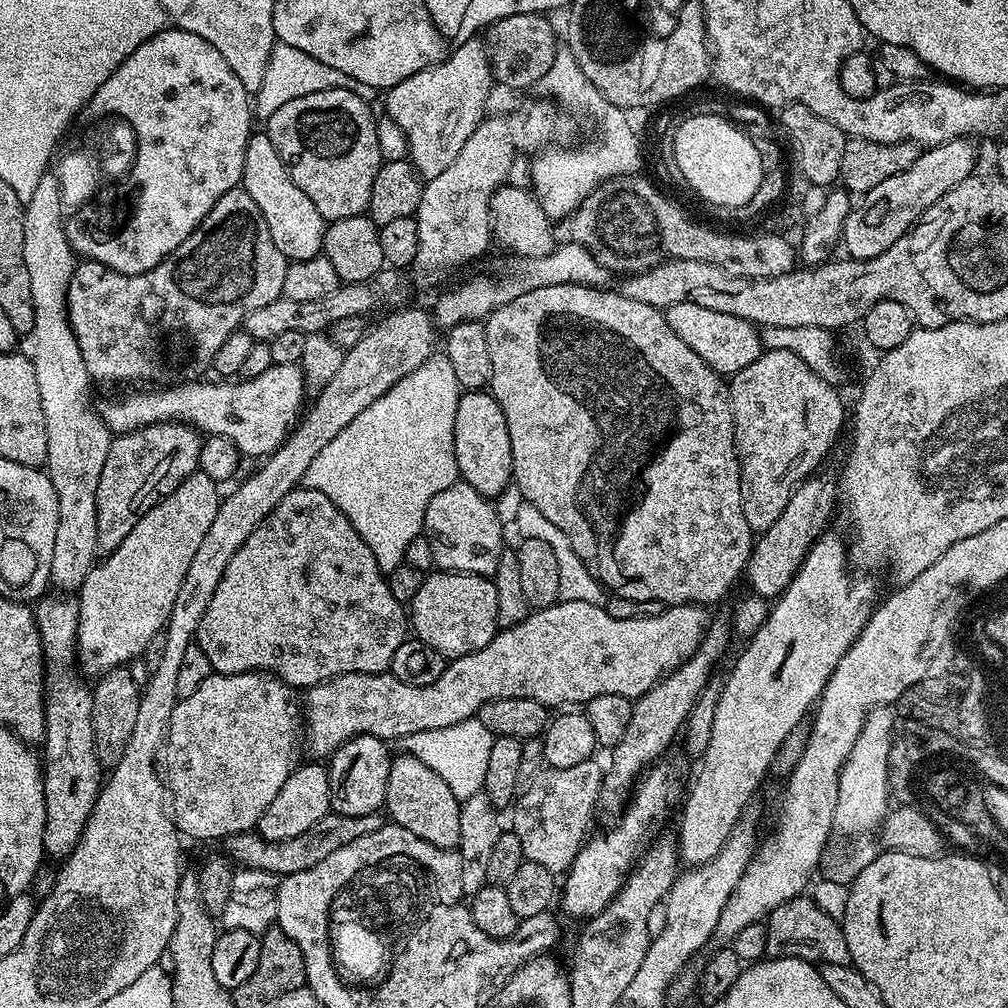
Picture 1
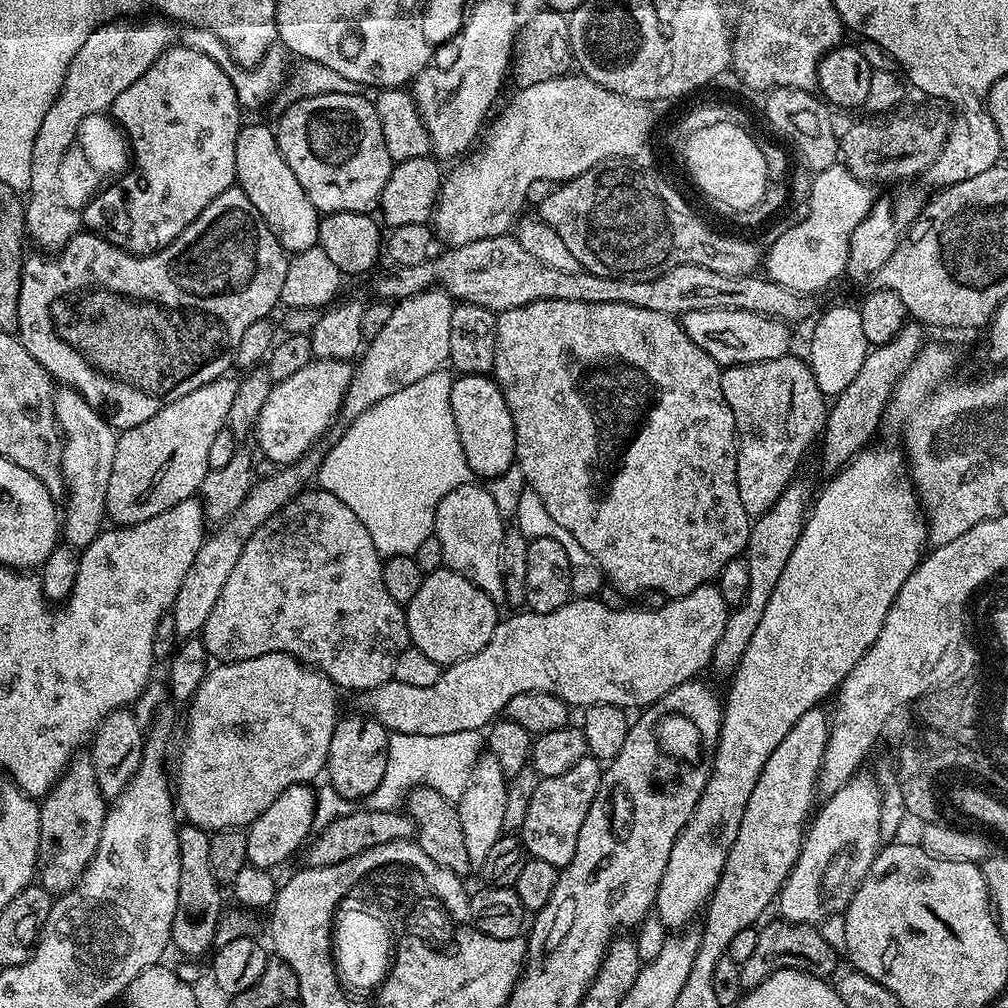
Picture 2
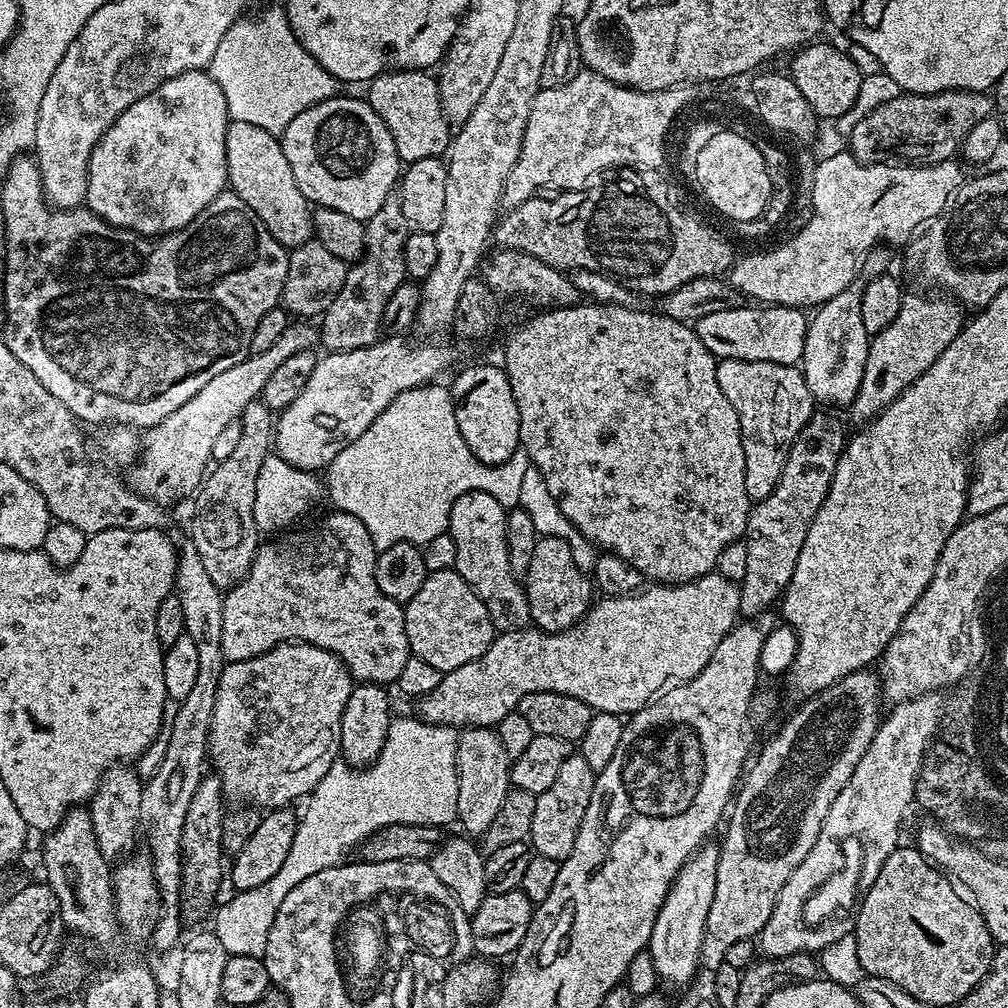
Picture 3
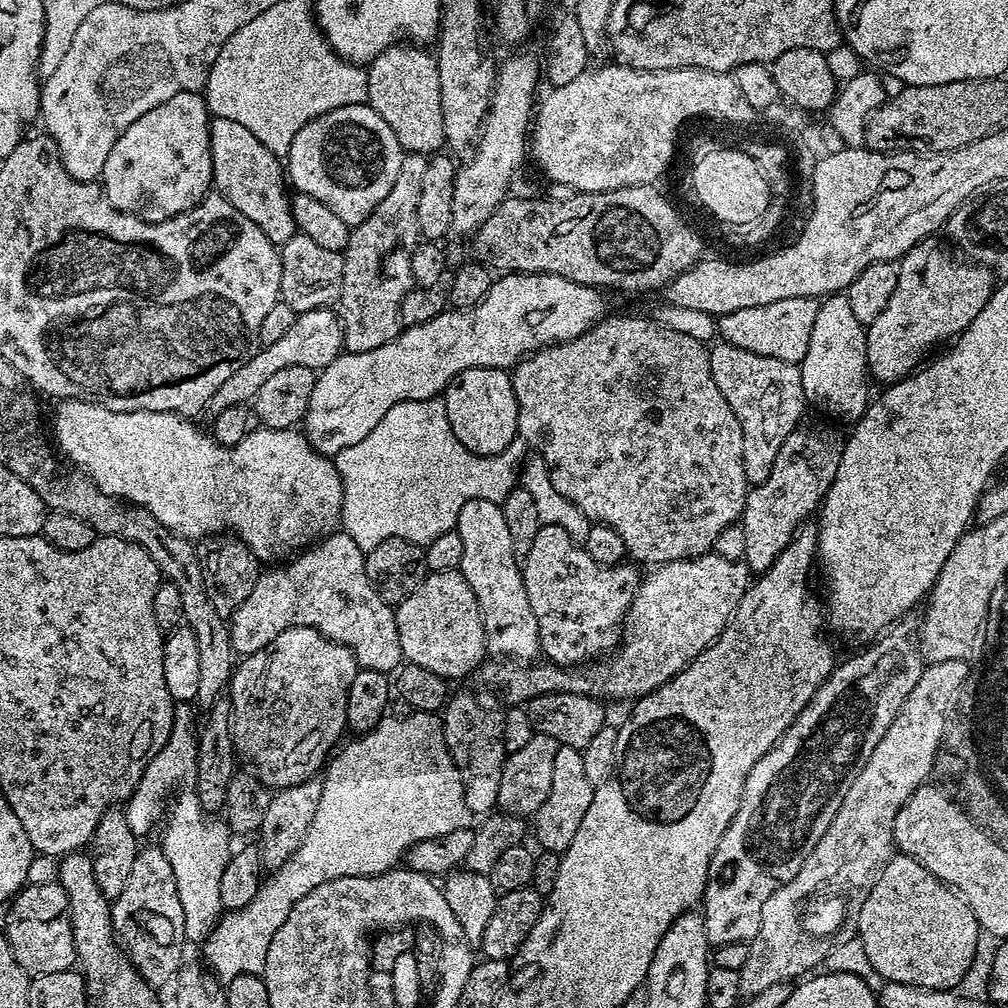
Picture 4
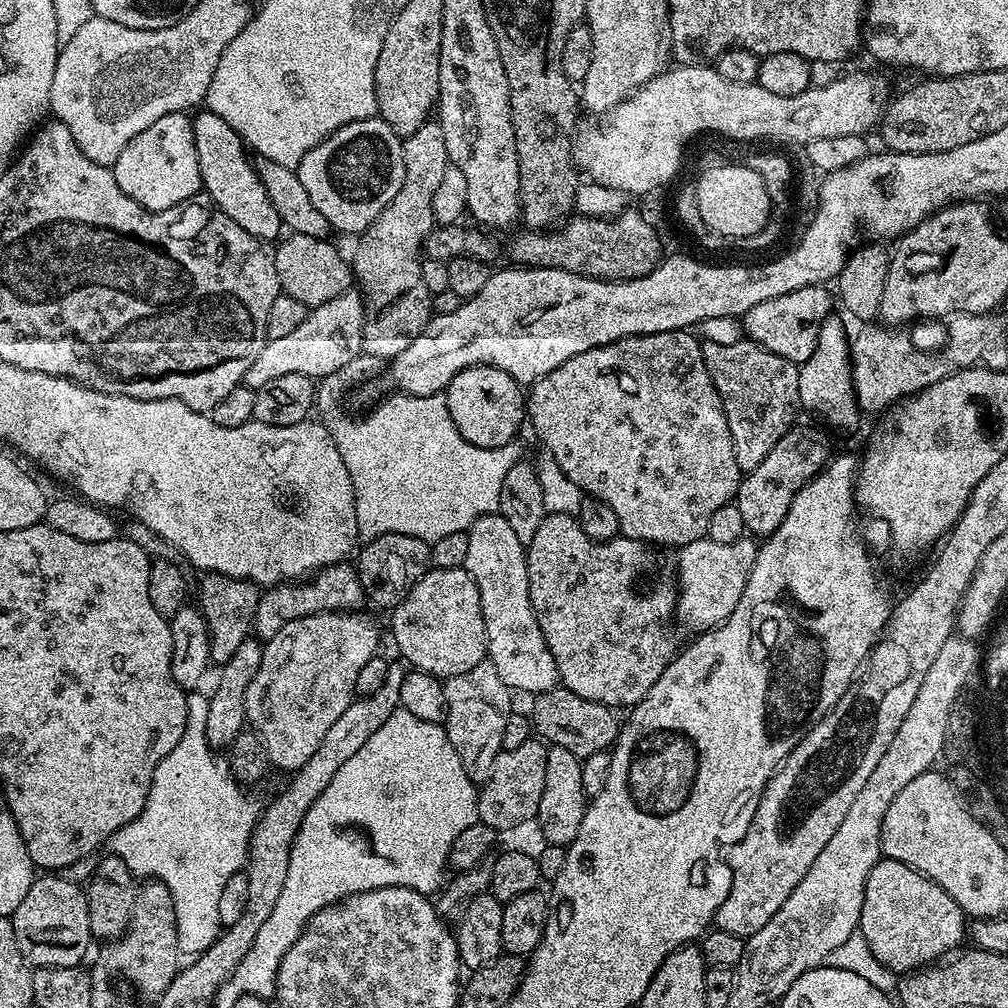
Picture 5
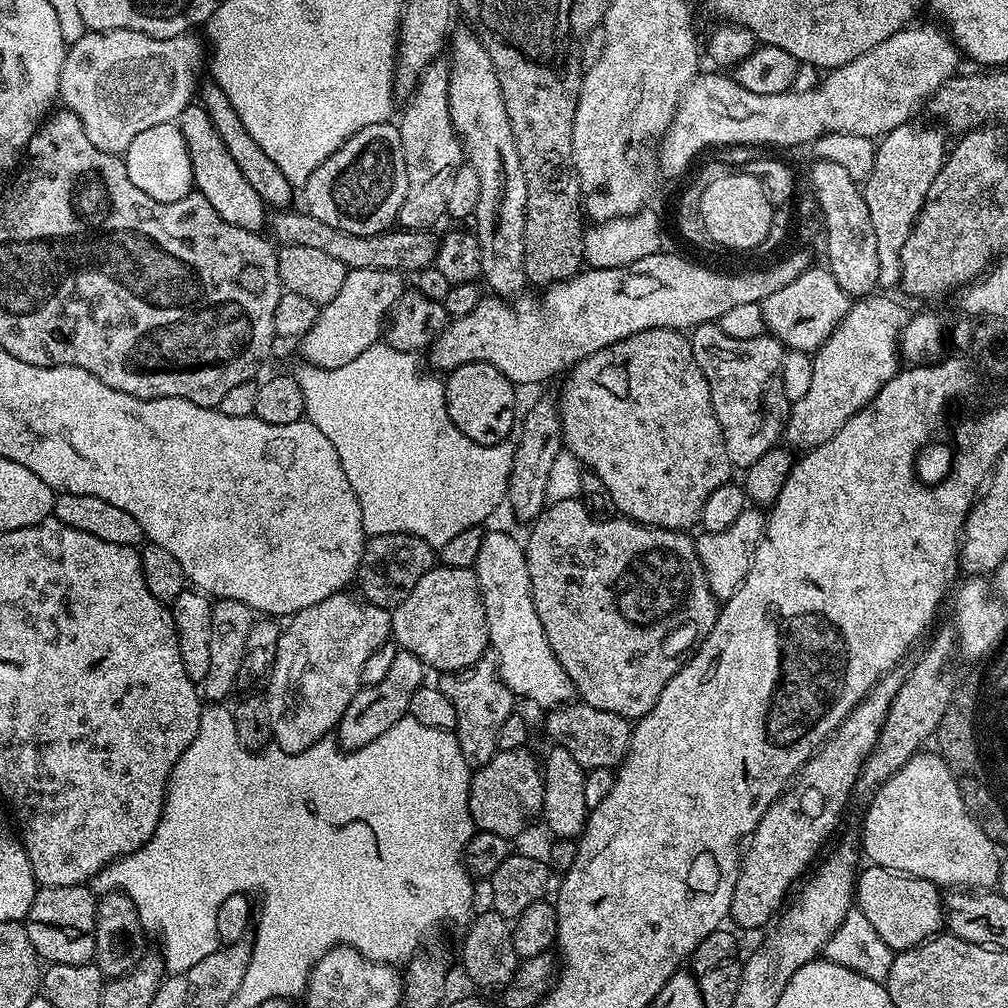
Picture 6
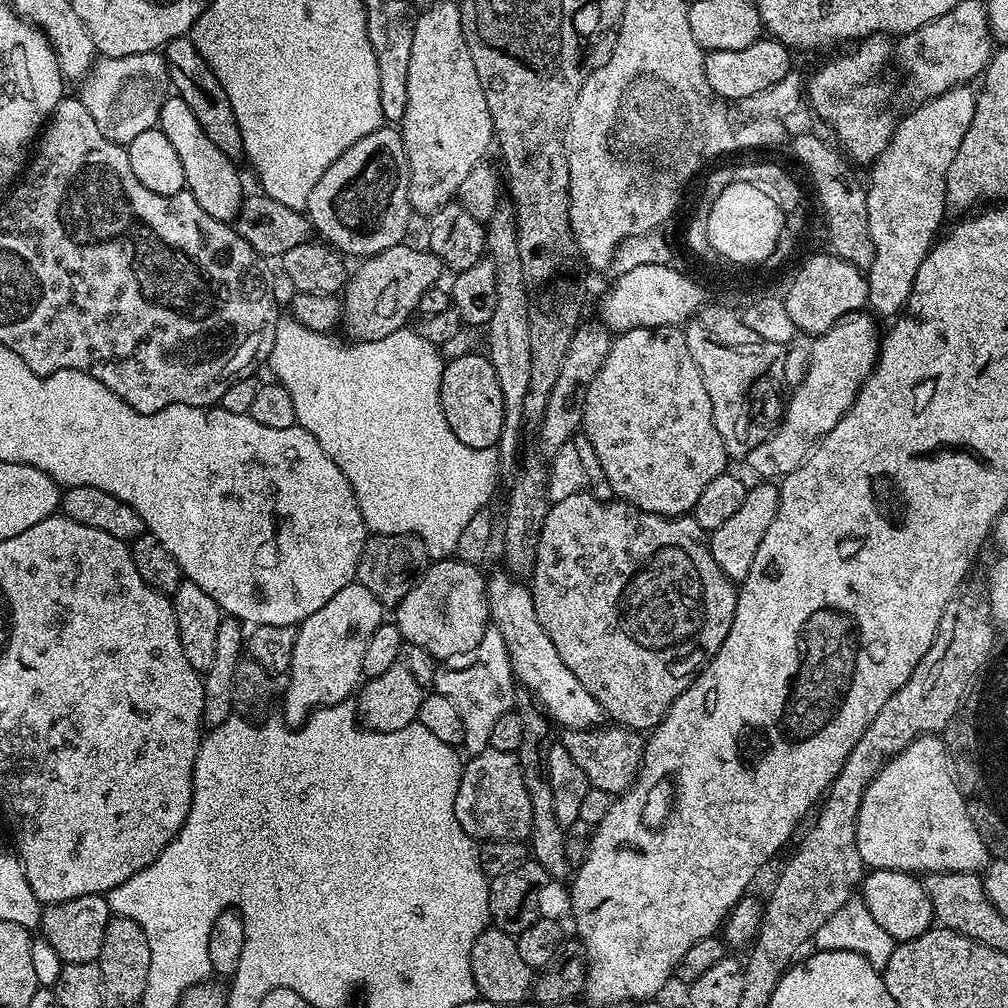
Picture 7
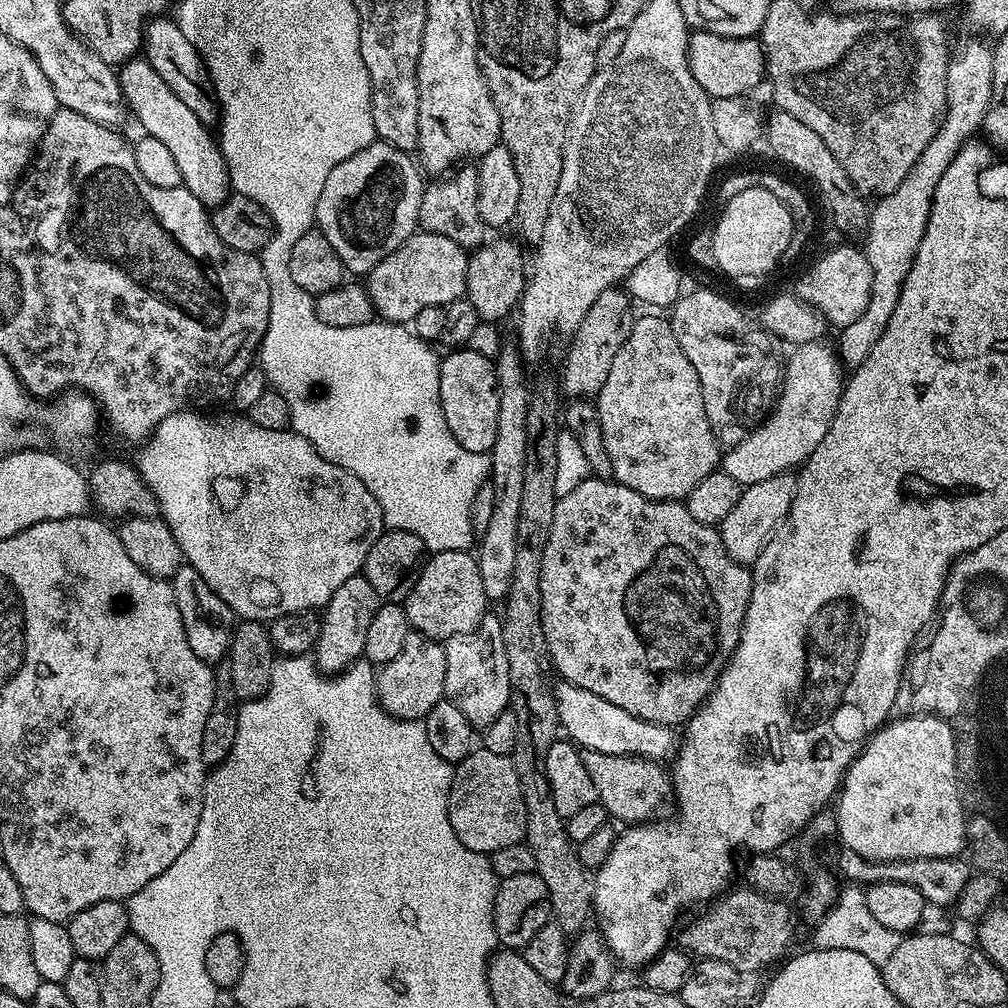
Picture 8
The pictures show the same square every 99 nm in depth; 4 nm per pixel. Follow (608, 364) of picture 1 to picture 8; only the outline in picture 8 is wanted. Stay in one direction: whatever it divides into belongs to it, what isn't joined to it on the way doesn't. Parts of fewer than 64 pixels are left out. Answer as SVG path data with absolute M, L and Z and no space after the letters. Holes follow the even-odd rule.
M654 315L658 316L644 316L641 320L640 317L633 319L630 334L624 345L618 350L618 354L614 358L614 366L610 366L610 375L606 378L606 383L602 386L600 393L595 396L594 403L598 410L598 418L602 426L602 438L606 442L606 454L610 454L612 474L616 483L630 486L630 490L638 490L638 494L642 494L651 500L680 502L688 497L690 490L694 490L694 486L698 486L698 482L702 482L702 478L706 478L706 474L717 471L722 460L722 448L708 421L706 406L702 402L702 386L698 382L698 373L694 370L694 366L690 366L690 358L686 358L686 354L682 354L682 346L678 346L678 338L674 338L671 323L665 317L664 320L660 317L663 315Z

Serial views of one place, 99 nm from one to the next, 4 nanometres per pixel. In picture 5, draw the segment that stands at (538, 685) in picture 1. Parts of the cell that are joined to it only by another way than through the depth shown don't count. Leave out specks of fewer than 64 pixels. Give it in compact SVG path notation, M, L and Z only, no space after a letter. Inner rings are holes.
M707 538L695 540L679 549L676 560L678 573L678 595L676 597L677 621L681 620L692 634L717 628L738 606L742 590L754 570L757 541L752 538L741 538L734 542L714 542Z

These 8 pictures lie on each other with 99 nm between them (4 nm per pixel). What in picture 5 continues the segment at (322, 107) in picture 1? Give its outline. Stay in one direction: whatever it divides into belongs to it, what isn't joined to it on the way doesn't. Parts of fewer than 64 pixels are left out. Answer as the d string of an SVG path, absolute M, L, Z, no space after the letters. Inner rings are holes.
M373 118L350 122L331 132L322 142L318 142L318 146L314 146L314 150L310 150L306 154L306 158L302 158L302 162L297 166L295 172L298 174L302 186L306 186L306 194L310 194L310 202L314 202L314 206L318 206L318 210L325 215L326 222L330 222L337 233L359 234L372 225L378 218L378 214L382 214L382 210L386 210L386 206L394 198L394 194L398 194L398 190L402 190L404 146L401 137L396 136L394 130L390 130L390 126L386 126L384 120Z

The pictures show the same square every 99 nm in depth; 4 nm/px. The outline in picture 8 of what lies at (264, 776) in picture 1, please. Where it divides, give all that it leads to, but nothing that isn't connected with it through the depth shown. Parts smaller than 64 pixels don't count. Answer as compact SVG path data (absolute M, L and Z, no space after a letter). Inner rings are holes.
M364 575L350 578L350 582L342 582L338 590L334 590L334 598L324 605L320 622L320 633L316 639L314 659L316 667L324 674L339 674L350 664L356 663L364 655L366 634L370 622L382 601L376 595L374 586L366 582Z

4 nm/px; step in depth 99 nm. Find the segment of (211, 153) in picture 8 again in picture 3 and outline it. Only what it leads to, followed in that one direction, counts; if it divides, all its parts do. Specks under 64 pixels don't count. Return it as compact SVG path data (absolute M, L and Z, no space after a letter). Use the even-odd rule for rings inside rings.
M229 119L228 129L226 130L226 170L228 171L228 182L231 191L238 194L238 198L242 198L242 202L246 202L246 206L250 206L250 210L254 210L254 214L258 214L258 218L262 222L262 226L266 226L266 230L270 230L272 237L289 250L302 246L305 242L313 239L312 230L312 214L313 209L310 207L308 200L302 194L302 190L298 190L298 182L294 182L294 170L290 170L290 162L286 162L286 154L280 145L280 136L270 130L262 130L262 126L253 126L250 122L238 122Z

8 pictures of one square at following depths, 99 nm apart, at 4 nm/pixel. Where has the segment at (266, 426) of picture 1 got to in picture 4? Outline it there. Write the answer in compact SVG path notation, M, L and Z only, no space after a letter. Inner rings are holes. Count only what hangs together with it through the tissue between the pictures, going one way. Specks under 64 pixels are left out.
M510 272L501 275L499 278L493 279L486 298L482 298L482 302L476 304L473 308L445 310L442 314L438 314L438 318L434 318L430 322L422 322L422 326L404 328L390 342L386 342L386 346L378 346L378 350L366 350L365 352L343 351L338 358L334 358L334 362L330 362L324 368L319 369L316 385L314 386L314 394L310 398L310 406L306 410L302 421L302 431L308 437L308 441L314 446L316 452L321 452L323 456L329 458L335 458L339 452L346 450L346 446L354 446L354 442L362 442L362 438L366 438L366 434L370 434L370 430L374 430L374 426L378 426L378 422L382 422L382 418L386 418L386 414L390 414L390 410L394 410L394 406L398 406L407 400L437 399L453 378L458 374L462 374L462 370L474 370L475 368L503 368L511 370L524 357L532 355L539 348L546 348L550 344L561 344L563 340L578 338L586 330L593 328L598 321L603 320L609 311L603 295L605 296L605 293L599 287L590 284L579 284L561 276L551 276L548 272Z

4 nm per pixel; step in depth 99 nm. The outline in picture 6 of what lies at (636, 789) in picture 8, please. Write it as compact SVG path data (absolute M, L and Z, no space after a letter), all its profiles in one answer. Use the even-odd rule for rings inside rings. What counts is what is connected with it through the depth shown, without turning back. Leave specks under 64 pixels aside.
M569 702L553 708L547 713L544 728L548 731L551 743L557 748L570 750L574 762L586 770L590 768L611 768L619 766L630 746L633 725L624 716L598 710L583 702Z

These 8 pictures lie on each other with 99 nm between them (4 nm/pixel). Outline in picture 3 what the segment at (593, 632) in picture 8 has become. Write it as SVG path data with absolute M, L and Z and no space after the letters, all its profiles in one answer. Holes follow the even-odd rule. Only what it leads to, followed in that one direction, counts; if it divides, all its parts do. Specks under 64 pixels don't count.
M541 536L530 554L530 570L522 578L524 592L532 615L531 623L544 632L561 632L575 628L579 620L588 615L594 603L594 584L574 566L570 546L560 536Z

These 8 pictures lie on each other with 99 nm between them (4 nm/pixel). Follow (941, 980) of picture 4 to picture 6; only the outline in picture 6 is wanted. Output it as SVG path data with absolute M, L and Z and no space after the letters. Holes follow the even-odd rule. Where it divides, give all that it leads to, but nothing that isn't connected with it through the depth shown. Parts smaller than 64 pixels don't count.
M868 866L865 872L863 869L857 875L854 904L894 953L905 952L908 948L918 946L923 940L931 940L944 924L941 889L928 880L892 872L889 868Z

